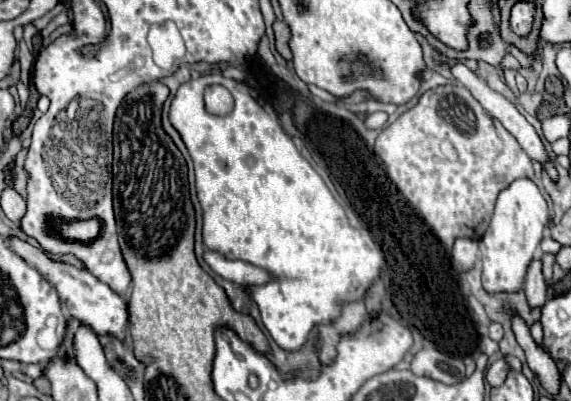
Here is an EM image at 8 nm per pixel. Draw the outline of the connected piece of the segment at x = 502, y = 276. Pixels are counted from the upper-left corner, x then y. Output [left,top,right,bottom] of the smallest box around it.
[479,179,549,293]

